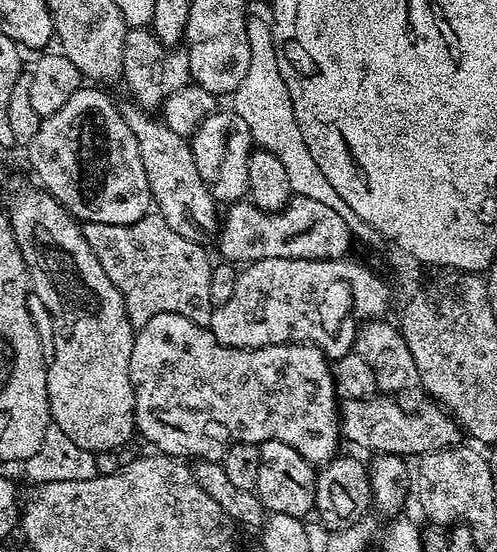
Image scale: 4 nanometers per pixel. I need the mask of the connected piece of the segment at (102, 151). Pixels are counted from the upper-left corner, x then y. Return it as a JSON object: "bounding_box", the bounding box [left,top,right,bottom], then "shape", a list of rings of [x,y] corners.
{"bounding_box":[28,86,151,224],"shape":[[[98,86],[78,88],[56,114],[45,117],[28,146],[30,164],[38,175],[37,183],[52,193],[75,220],[131,224],[151,211],[148,174],[144,174],[140,146],[136,146],[119,105],[102,92]]]}

